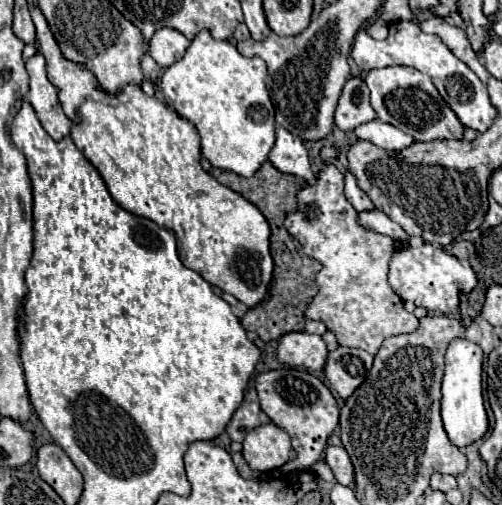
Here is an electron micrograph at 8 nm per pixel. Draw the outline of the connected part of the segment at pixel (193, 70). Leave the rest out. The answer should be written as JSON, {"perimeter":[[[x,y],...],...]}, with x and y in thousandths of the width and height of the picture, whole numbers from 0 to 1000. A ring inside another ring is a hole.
{"perimeter":[[[400,61],[365,117],[329,137],[321,152],[321,184],[341,200],[345,216],[380,240],[400,271],[400,303],[424,331],[500,350],[532,315],[548,287],[548,216],[528,172],[532,129],[516,113],[484,113],[456,81],[428,81],[416,61]]]}

